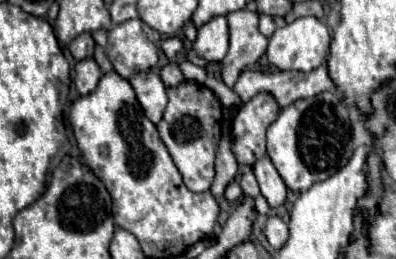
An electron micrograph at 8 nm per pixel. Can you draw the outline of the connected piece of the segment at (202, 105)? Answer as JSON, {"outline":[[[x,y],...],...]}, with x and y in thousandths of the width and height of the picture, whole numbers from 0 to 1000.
{"outline":[[[462,309],[442,340],[422,340],[422,371],[427,402],[407,471],[396,479],[402,533],[412,541],[442,641],[452,649],[467,718],[487,741],[518,741],[533,726],[543,687],[543,595],[558,548],[563,409],[523,332],[477,309]]]}

